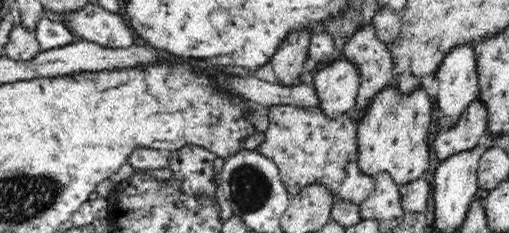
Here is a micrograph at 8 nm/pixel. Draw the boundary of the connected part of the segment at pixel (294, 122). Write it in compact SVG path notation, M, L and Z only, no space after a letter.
M271 106L264 142L255 150L275 162L283 187L294 196L309 185L323 185L335 202L361 204L372 194L373 177L361 173L357 165L358 125L350 113L329 118L319 106Z

